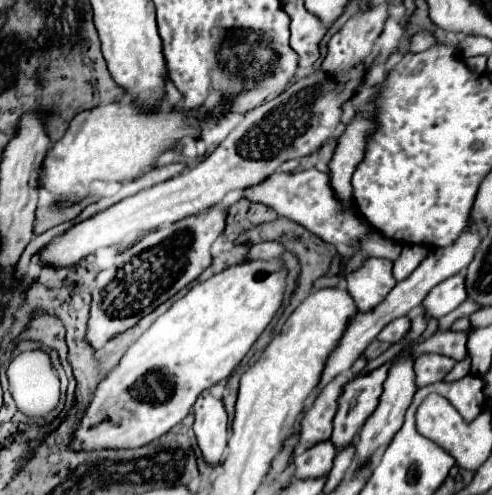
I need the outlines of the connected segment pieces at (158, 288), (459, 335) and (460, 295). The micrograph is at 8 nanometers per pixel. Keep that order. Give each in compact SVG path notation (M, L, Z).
M212 208L208 214L188 216L164 230L154 230L134 246L122 250L116 256L114 266L96 276L86 334L88 342L94 348L102 348L106 340L132 328L142 316L152 312L152 308L160 306L186 284L196 280L212 260L210 244L222 234L224 220L226 208Z
M470 326L468 330L462 332L454 332L454 330L444 330L444 332L436 332L434 336L430 336L428 340L416 344L414 348L414 358L424 354L424 352L436 352L436 354L444 354L450 356L454 360L462 360L466 356L466 342L468 342L468 334L474 328Z
M460 272L460 274L446 278L438 286L434 286L422 304L424 304L426 316L442 318L448 312L452 312L454 308L458 308L466 300L466 296L468 296L466 294L466 276Z

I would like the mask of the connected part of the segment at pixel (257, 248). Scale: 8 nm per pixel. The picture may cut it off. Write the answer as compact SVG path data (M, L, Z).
M270 240L270 242L260 242L260 244L254 244L248 252L246 258L278 258L286 252L286 246L282 242L276 242L276 240Z

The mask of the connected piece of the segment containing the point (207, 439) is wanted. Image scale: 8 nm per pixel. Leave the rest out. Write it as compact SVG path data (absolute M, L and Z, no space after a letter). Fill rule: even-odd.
M208 390L202 392L194 404L194 432L204 460L210 464L220 462L228 444L226 408L224 402Z

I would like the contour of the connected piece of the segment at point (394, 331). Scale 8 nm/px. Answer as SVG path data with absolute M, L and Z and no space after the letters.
M408 316L396 318L396 320L388 322L388 324L382 328L382 332L378 334L378 340L394 344L394 342L398 342L398 340L408 332L408 328L410 328L410 320L408 320Z

